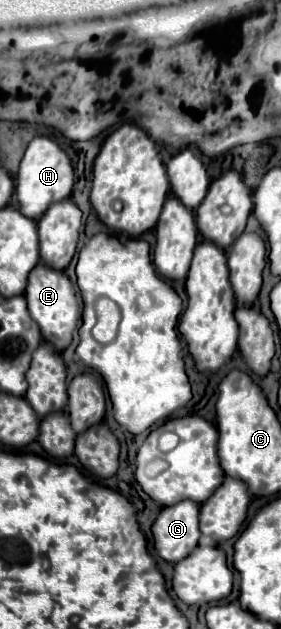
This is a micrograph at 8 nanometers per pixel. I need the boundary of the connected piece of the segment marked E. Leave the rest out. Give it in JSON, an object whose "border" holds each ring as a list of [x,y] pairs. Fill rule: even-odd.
{"border":[[[35,265],[33,271],[29,273],[25,299],[27,299],[27,309],[33,317],[33,321],[41,327],[43,339],[49,341],[57,351],[63,351],[71,343],[71,335],[83,313],[83,301],[81,301],[79,293],[75,291],[73,283],[69,281],[67,273],[49,271],[49,267]]]}

